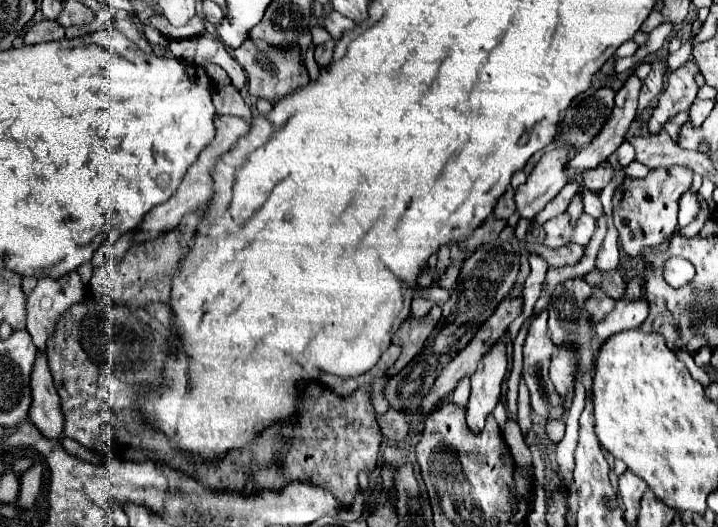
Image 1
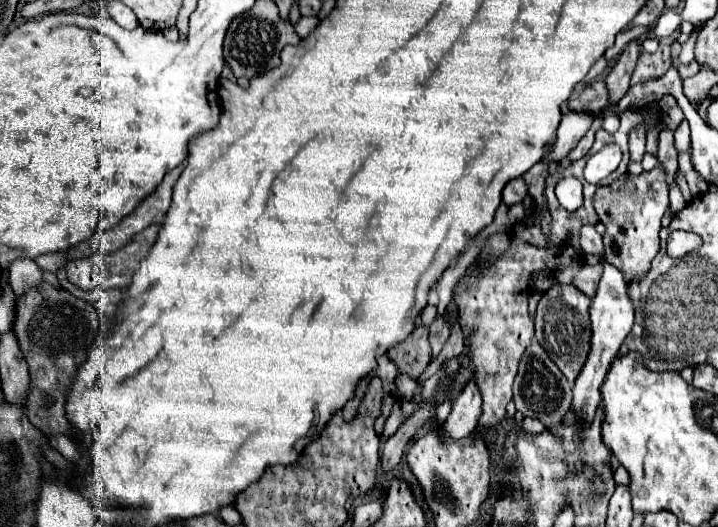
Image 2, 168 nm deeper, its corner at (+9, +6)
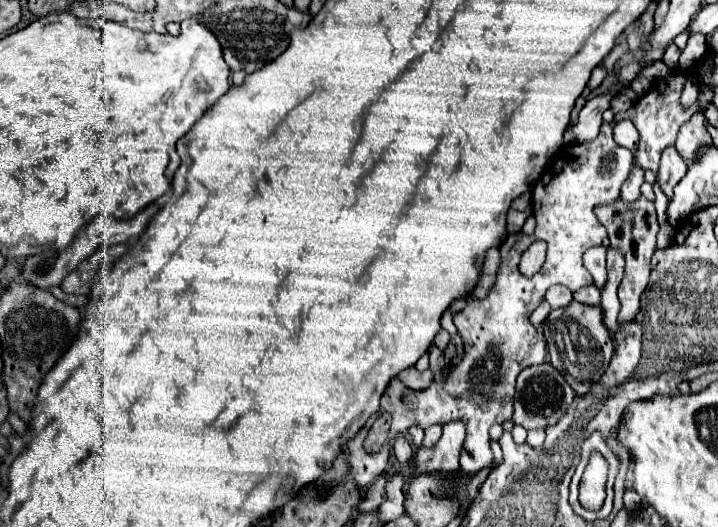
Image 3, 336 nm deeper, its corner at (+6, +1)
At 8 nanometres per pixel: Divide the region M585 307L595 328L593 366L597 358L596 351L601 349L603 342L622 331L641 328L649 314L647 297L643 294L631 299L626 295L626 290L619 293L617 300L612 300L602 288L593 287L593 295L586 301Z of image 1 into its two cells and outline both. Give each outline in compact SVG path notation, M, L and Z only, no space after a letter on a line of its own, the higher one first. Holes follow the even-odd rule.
M593 287L593 295L591 295L590 300L587 300L585 304L586 310L591 315L592 326L595 327L598 322L601 322L605 318L606 314L613 311L615 304L616 300L606 296L602 288Z
M626 290L619 293L613 311L606 314L605 318L598 322L595 328L595 342L592 365L597 358L597 350L601 349L601 344L622 331L637 330L644 324L649 314L649 302L647 297L641 295L636 299L631 299L626 295Z

